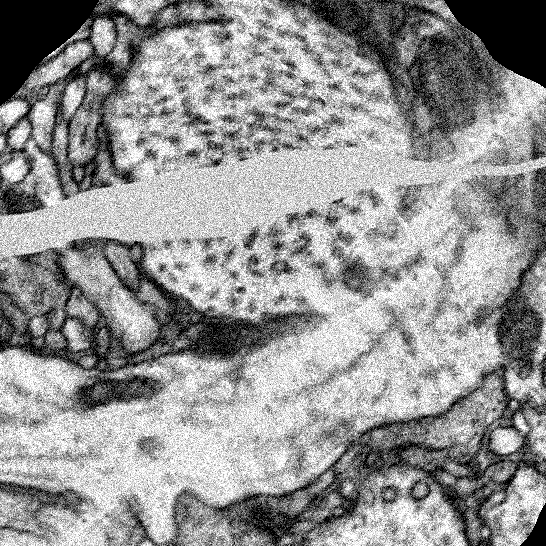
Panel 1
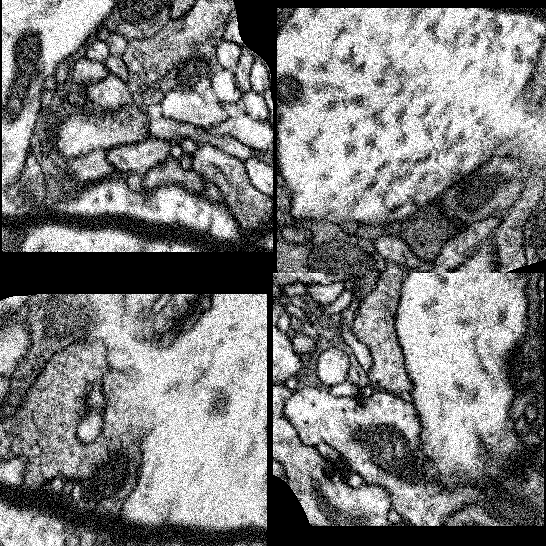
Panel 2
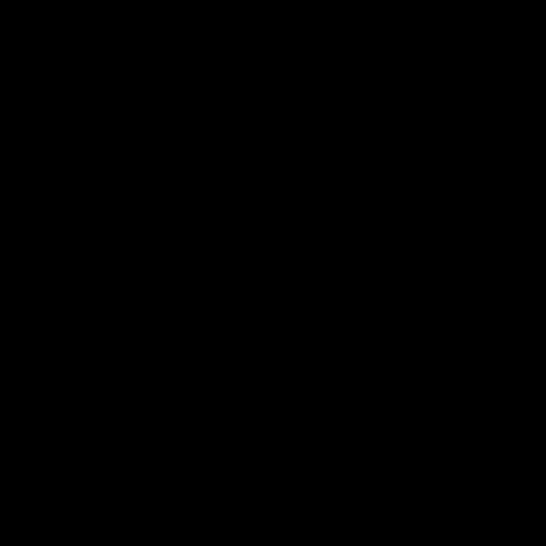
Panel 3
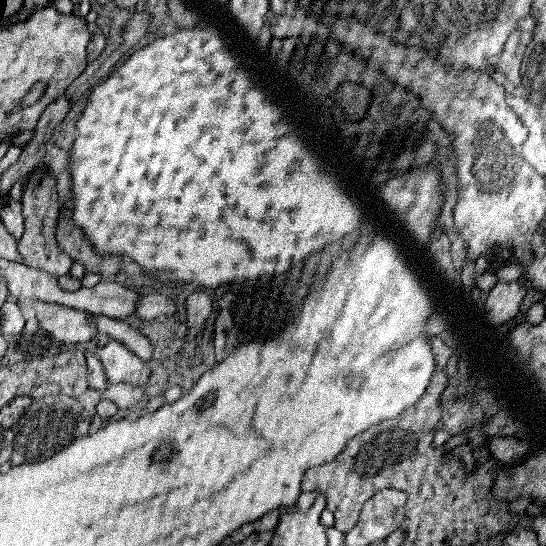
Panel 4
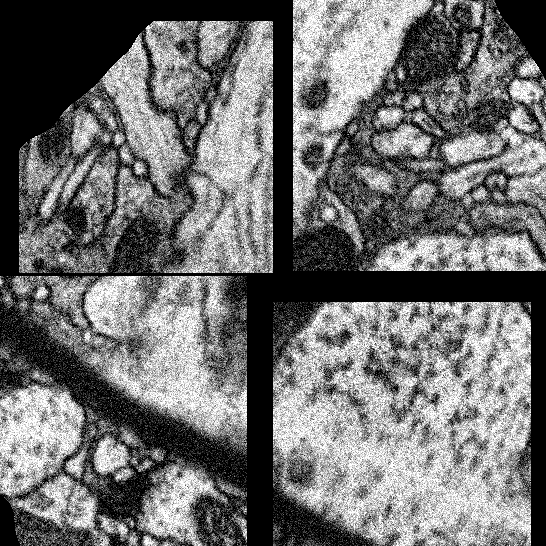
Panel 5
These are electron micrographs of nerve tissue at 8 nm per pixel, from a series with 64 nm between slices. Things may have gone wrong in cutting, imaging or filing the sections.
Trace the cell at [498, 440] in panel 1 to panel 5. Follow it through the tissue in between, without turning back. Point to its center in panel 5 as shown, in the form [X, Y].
[107, 456]

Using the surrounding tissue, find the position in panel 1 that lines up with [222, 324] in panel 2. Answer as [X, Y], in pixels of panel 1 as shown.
[80, 475]

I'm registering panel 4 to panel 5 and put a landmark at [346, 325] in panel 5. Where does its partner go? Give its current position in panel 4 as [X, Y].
[229, 249]

